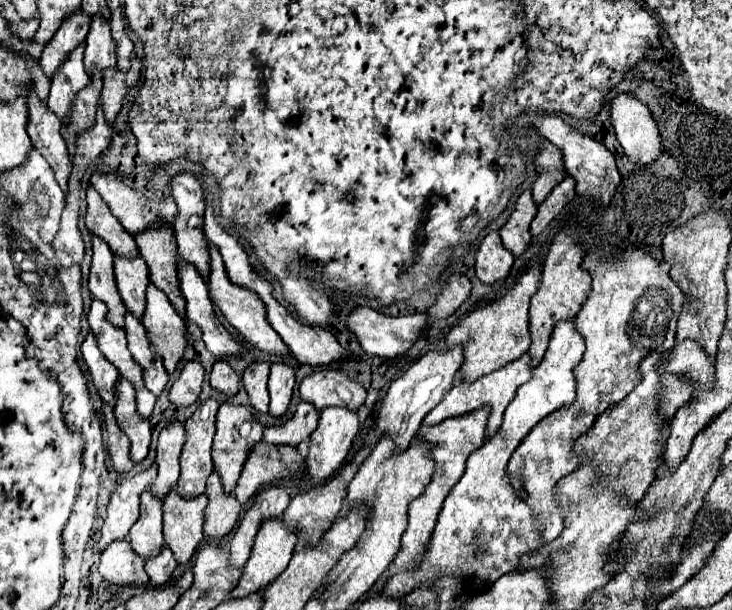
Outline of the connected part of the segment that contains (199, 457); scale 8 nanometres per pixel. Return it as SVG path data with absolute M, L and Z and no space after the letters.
M207 399L185 421L187 441L181 453L181 477L177 483L177 491L183 497L197 497L205 493L207 477L213 473L211 445L215 435L217 409L219 403L215 399Z

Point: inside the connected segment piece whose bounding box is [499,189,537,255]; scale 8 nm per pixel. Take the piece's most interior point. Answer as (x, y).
(515, 235)

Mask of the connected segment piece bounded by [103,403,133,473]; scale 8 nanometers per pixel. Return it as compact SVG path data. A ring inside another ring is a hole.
M103 403L103 419L105 419L105 433L107 433L107 451L111 455L111 463L115 471L127 473L133 467L133 461L129 459L129 441L127 437L121 433L121 429L115 423L113 411L107 403Z

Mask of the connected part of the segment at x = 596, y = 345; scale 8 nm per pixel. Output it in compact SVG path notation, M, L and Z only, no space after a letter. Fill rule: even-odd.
M599 247L585 255L583 267L591 273L593 283L587 301L575 317L577 331L583 335L587 351L575 367L577 399L573 405L545 417L515 449L509 461L511 483L515 495L535 511L543 527L545 541L553 541L563 533L563 505L555 497L559 479L575 471L581 455L573 451L575 441L585 435L595 419L615 407L639 383L639 363L655 351L667 351L675 345L677 317L683 307L683 293L675 287L669 273L643 251L607 251ZM593 253L593 255L591 255Z

